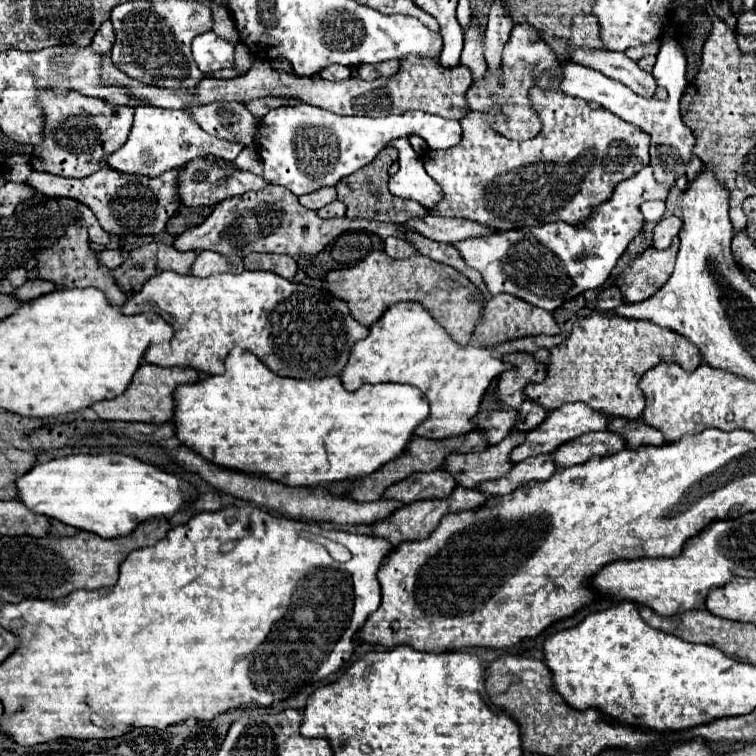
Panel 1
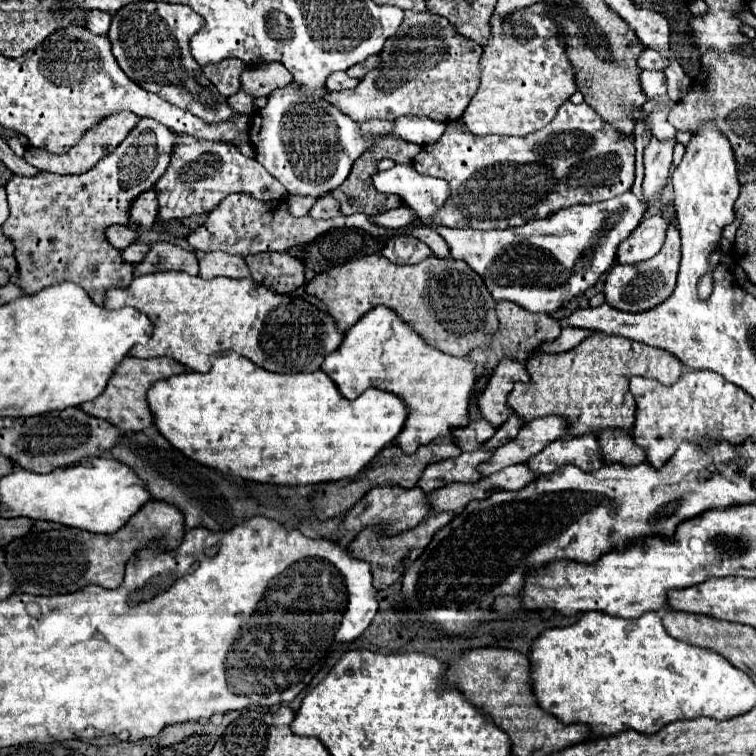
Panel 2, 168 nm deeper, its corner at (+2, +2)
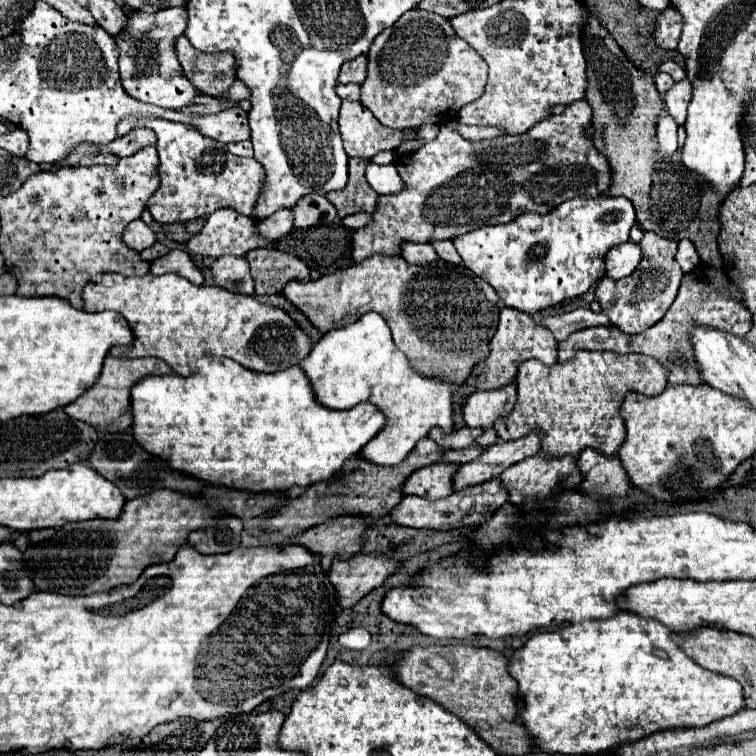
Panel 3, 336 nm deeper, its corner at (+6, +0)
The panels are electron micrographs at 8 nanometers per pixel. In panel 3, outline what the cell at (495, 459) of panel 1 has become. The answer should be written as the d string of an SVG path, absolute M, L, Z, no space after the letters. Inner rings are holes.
M449 462L429 464L407 478L403 494L417 494L429 500L449 496L453 492L453 476L457 468L459 464L449 464Z

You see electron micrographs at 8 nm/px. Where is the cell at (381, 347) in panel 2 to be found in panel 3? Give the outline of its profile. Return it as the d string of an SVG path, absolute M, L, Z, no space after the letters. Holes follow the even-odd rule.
M377 312L363 314L355 324L339 328L339 330L329 330L327 334L323 334L323 338L313 346L309 358L301 362L301 368L309 376L315 396L323 406L333 410L335 408L347 410L363 400L369 400L385 414L387 418L385 430L377 434L377 438L369 446L365 446L365 450L361 450L361 456L369 458L371 462L387 464L387 466L403 462L407 454L415 448L415 444L421 438L429 436L431 428L435 426L443 428L445 432L453 432L453 390L455 390L453 382L445 378L435 378L435 376L431 378L417 372L417 368L411 366L409 358L395 346L389 326L385 324L381 316L377 316Z

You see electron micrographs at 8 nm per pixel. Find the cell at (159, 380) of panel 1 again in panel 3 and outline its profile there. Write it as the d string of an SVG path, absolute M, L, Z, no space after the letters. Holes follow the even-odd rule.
M107 356L103 362L103 372L101 378L95 382L91 390L87 390L81 398L65 406L65 412L81 422L91 424L99 432L127 432L131 430L133 424L133 412L131 412L131 388L153 374L171 374L171 368L167 362L161 362L157 358L139 358L139 360L129 360L129 358L113 358Z

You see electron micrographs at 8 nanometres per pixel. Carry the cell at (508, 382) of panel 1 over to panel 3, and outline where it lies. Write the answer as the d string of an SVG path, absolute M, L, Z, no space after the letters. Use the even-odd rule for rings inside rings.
M515 382L497 390L477 390L471 394L463 406L463 418L467 426L477 426L483 430L477 440L479 446L489 448L497 442L497 434L493 432L493 422L499 416L507 416L515 402Z

